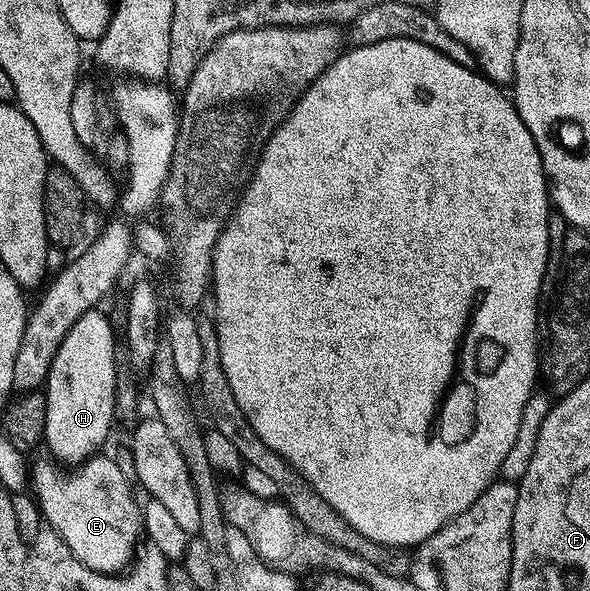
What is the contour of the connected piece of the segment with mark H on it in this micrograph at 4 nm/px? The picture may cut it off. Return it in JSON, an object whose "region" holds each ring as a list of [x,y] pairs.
{"region":[[[102,310],[85,312],[76,318],[76,326],[68,330],[64,342],[60,342],[44,385],[47,408],[44,444],[50,447],[59,465],[86,463],[109,438],[110,427],[116,424],[115,381],[114,328]]]}

